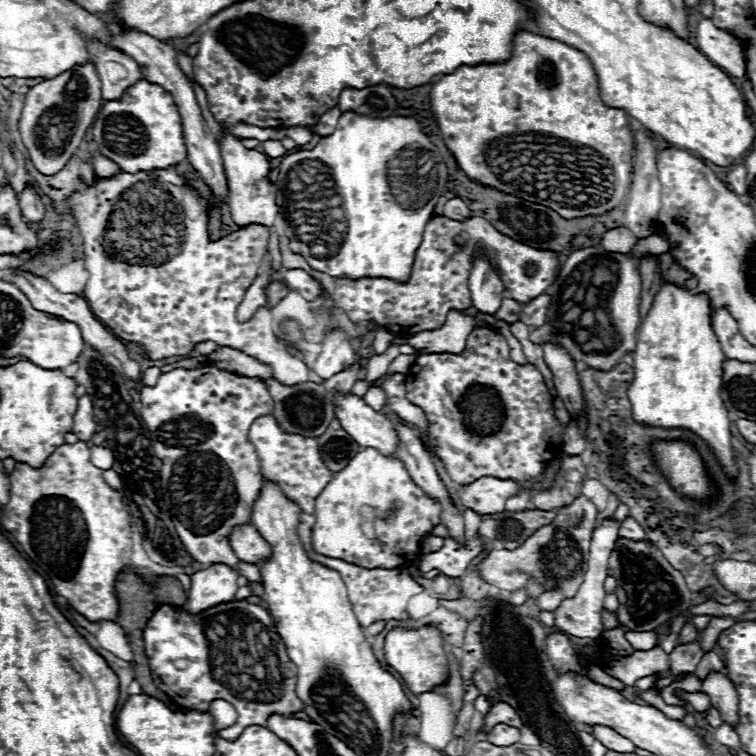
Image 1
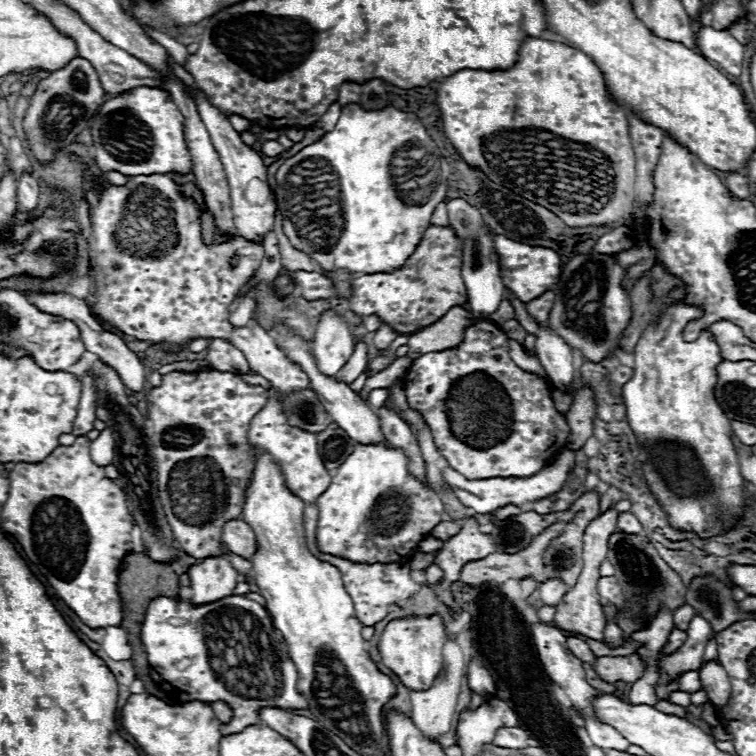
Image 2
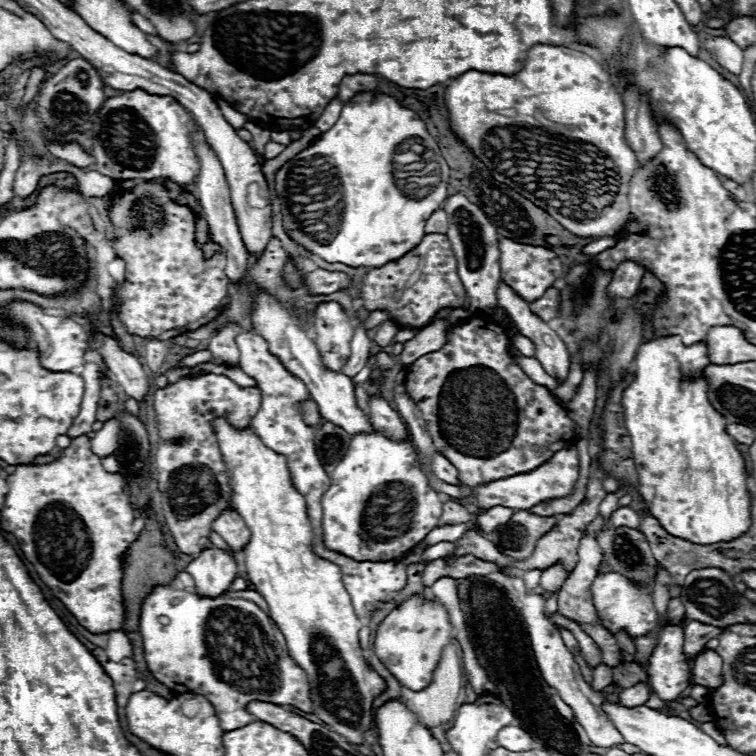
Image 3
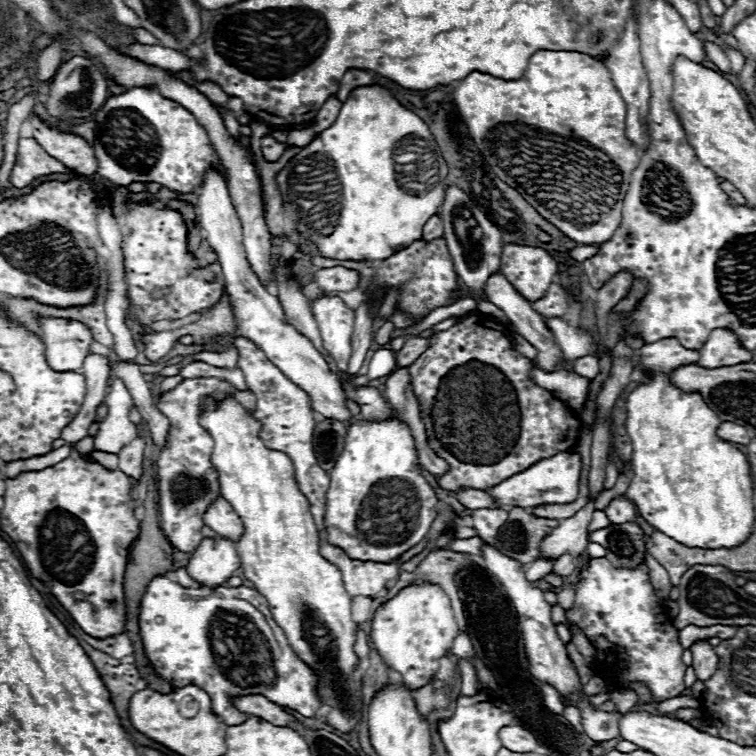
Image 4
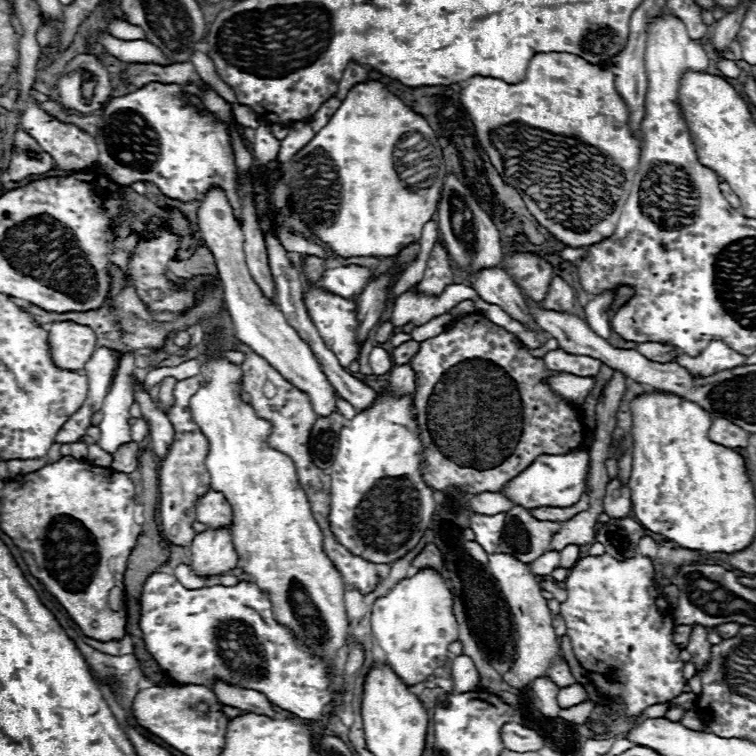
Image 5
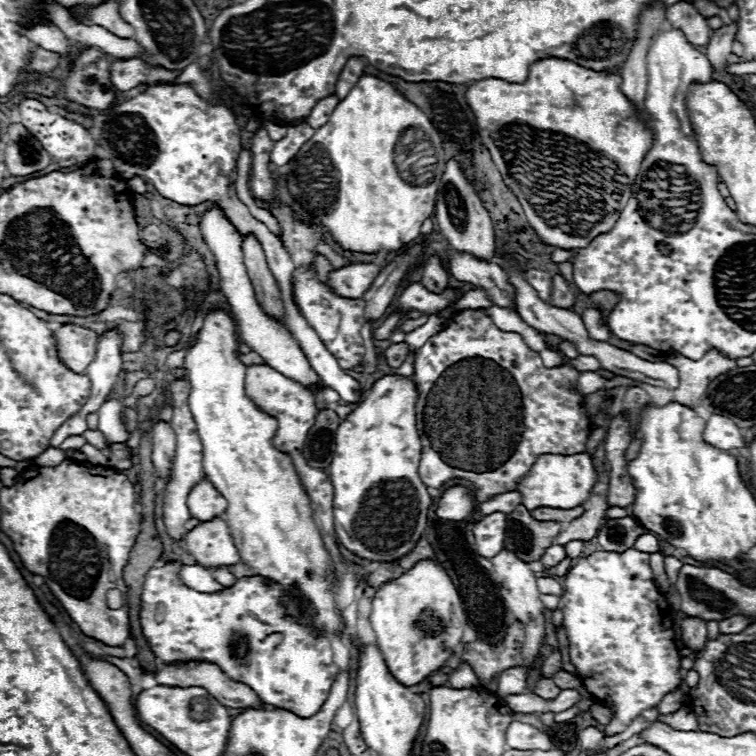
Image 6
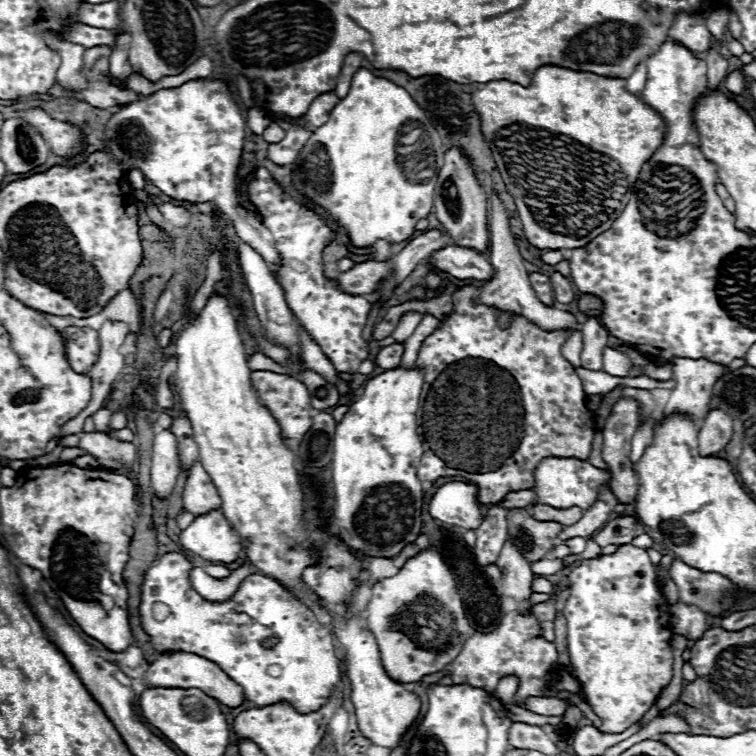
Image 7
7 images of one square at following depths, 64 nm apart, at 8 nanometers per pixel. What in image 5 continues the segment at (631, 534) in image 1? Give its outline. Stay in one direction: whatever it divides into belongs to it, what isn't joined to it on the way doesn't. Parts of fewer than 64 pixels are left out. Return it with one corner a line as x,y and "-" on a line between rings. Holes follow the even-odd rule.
618,478
608,482
606,498
604,498
604,512
612,518
624,518
630,514
632,498
630,498
630,486
620,484

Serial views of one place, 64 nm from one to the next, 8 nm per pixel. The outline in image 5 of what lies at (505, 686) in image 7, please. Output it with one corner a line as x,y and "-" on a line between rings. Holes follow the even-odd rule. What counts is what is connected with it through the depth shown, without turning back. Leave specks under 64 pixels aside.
492,554
488,558
488,568
490,568
490,574
498,582
500,592
506,598
506,604
510,606
510,610
514,614
514,620
518,624
518,632
520,632
518,658
510,666
510,670
502,676
504,684
508,684
510,688
522,690
532,680
536,680
538,676
548,676
558,688
568,688
568,686
576,684
576,678
572,676
568,664
564,660
556,658
558,636
552,630
552,614
546,606
546,600
542,598
542,590
536,582
536,576
528,570
528,566
524,562
516,560
510,554

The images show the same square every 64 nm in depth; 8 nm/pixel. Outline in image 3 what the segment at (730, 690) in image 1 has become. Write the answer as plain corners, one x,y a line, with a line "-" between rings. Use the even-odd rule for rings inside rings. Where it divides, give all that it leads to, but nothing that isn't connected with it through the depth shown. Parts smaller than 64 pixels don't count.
704,648
694,658
692,672
696,676
696,684
702,684
706,688
716,688
722,682
720,680
720,670
722,670
722,658
714,650

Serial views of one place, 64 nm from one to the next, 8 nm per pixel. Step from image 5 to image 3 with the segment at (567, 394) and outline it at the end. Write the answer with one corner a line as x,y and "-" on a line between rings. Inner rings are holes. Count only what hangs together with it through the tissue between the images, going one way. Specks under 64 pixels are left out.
514,348
514,354
516,354
516,360
518,360
518,364
522,366
522,370
526,370
526,374
528,374
536,384
546,386
548,390
556,390
556,388
560,386
560,382
558,382
556,378
552,378
552,376
548,376
548,374
544,372
544,368
540,366
540,362
538,362
536,358
524,358
522,354
518,354
516,348

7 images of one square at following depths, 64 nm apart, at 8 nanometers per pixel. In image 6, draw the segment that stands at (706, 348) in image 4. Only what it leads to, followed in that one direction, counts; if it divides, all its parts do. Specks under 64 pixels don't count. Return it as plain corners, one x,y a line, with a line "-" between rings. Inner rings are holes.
710,350
700,360
690,360
682,354
670,354
668,362
678,370
680,376
678,388
667,390
648,384
643,384
642,388
658,405
680,402
692,410
696,410
702,404
708,384
720,374
726,374
726,370
734,370
736,366
736,360
728,360
716,350

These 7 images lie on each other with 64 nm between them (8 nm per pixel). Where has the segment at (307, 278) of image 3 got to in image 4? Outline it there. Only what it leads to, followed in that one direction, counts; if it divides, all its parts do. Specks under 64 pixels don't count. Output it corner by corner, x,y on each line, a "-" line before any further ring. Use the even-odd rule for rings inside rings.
342,266
322,268
316,272
316,284
322,292
350,292
358,288
360,276
356,270
348,270

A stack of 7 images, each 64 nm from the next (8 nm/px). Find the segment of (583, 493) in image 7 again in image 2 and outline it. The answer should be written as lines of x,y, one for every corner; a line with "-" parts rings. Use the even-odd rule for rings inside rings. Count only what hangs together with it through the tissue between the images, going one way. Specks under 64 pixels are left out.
560,450
558,454
554,454
554,458
534,476
528,478
486,478
486,480
466,480
462,478
462,474
458,474
454,468
444,466
442,468
442,476
444,480
450,484
450,488
454,490
454,494
458,496
458,500
464,506
474,508
480,514
490,514
500,506
508,506
514,504
518,508
524,508
530,502
536,502
538,498
548,498
552,494
556,494
558,490
562,490
562,486
566,484
568,476
574,470
574,462
576,462
576,452
574,450

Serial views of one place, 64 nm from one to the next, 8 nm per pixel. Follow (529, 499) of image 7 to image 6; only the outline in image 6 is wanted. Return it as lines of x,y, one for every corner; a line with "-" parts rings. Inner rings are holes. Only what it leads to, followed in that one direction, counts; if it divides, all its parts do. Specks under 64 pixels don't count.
506,492
506,494
500,494
500,496
494,496
492,500
488,500
488,502
480,502
480,504
476,504
478,506
478,510
482,512
482,514
492,514
492,512
510,512
510,510
514,510
514,506
518,506
518,504
522,504
522,494
518,494
518,492

